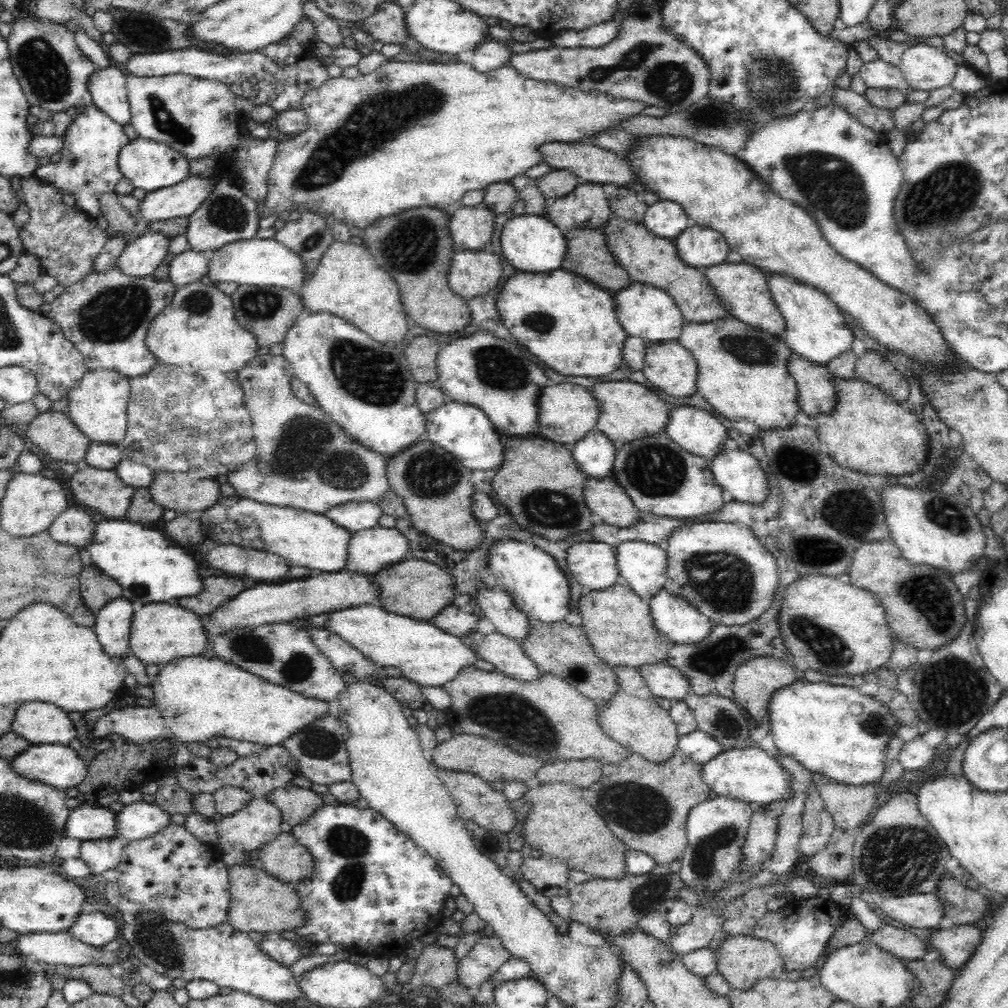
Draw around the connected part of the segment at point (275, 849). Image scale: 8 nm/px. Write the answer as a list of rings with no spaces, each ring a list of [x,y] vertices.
[[[281,833],[256,854],[262,870],[288,884],[312,876],[314,861],[311,854],[290,833]]]

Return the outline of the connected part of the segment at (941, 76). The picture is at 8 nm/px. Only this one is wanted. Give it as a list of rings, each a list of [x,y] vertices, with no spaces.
[[[916,42],[903,52],[898,67],[911,90],[929,92],[950,85],[957,65],[945,48]]]

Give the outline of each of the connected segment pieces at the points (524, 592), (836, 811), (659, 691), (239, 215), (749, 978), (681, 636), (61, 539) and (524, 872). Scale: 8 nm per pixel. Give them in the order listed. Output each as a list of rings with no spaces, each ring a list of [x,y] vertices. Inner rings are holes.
[[[501,538],[489,546],[487,567],[496,578],[496,585],[512,597],[514,604],[529,619],[552,624],[568,616],[570,586],[554,557],[527,540]]]
[[[826,779],[819,788],[819,794],[836,827],[842,831],[852,831],[873,812],[879,792],[872,784],[852,787]]]
[[[667,662],[644,664],[636,670],[640,671],[654,697],[660,696],[676,701],[683,699],[690,691],[691,684],[688,683],[687,677]]]
[[[221,178],[204,202],[185,219],[185,235],[190,249],[208,254],[236,240],[254,238],[258,232],[260,220],[256,215],[256,200],[244,196],[242,189],[238,188],[238,184],[229,178]]]
[[[729,935],[714,951],[716,970],[726,979],[731,989],[747,991],[758,979],[781,978],[784,974],[783,957],[776,951],[775,945],[748,935]]]
[[[662,588],[648,602],[652,622],[670,643],[699,643],[711,634],[711,620],[681,596]]]
[[[68,507],[60,516],[56,516],[47,531],[56,542],[80,549],[90,544],[96,520],[87,511]]]
[[[554,857],[526,858],[520,864],[519,872],[525,881],[528,881],[538,892],[545,897],[568,894],[567,865]]]

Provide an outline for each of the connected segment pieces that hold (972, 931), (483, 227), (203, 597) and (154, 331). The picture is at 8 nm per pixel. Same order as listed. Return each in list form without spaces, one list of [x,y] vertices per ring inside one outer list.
[[[954,925],[948,930],[937,928],[930,936],[932,950],[940,953],[940,960],[954,971],[970,958],[982,939],[981,930],[971,925]]]
[[[484,205],[463,206],[449,215],[448,233],[455,251],[479,251],[492,238],[495,214]]]
[[[205,569],[201,571],[200,578],[202,584],[200,594],[184,596],[173,601],[200,616],[210,614],[214,608],[222,606],[226,600],[238,596],[245,590],[242,580],[236,576],[210,576]]]
[[[206,280],[175,288],[171,303],[148,328],[146,344],[158,364],[173,365],[184,373],[216,369],[227,375],[234,375],[244,368],[259,348],[256,338],[236,323],[230,295]]]

